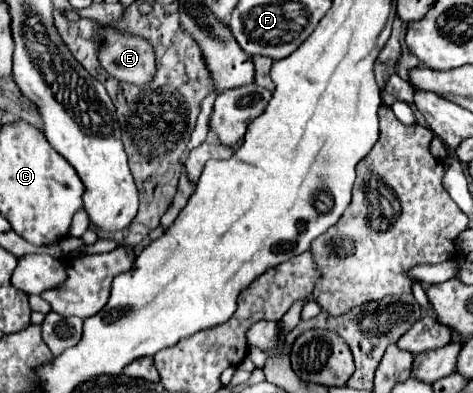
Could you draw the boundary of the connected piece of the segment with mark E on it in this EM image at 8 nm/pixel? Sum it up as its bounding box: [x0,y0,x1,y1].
[96,26,156,85]

